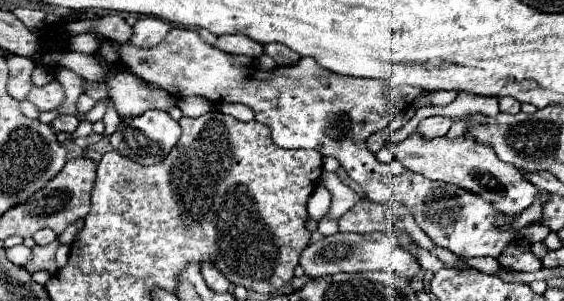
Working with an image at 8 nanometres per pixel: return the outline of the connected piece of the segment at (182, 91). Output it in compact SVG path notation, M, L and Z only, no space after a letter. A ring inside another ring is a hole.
M174 27L162 43L150 49L122 45L120 61L126 69L134 71L134 75L168 91L176 99L200 95L214 103L228 101L248 105L256 113L256 121L272 129L272 141L278 147L316 149L322 155L338 159L348 175L362 185L370 201L398 201L406 205L418 227L438 247L446 247L462 259L498 257L506 245L518 239L520 229L540 223L542 219L542 199L548 193L546 189L542 189L534 203L518 217L508 217L496 211L494 203L482 195L414 175L398 161L380 163L366 149L368 131L382 131L422 93L418 87L388 87L380 79L342 77L326 71L312 57L302 57L294 67L276 67L272 71L260 71L252 65L236 67L228 53L206 45L196 31L178 27ZM500 215L508 221L508 229L496 227Z

